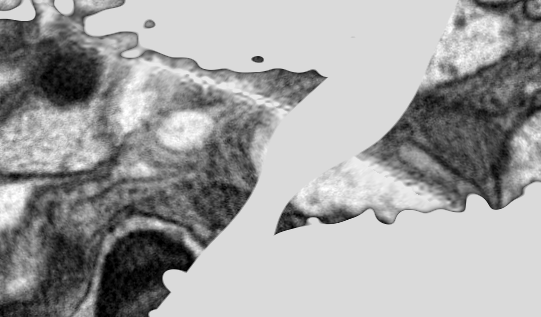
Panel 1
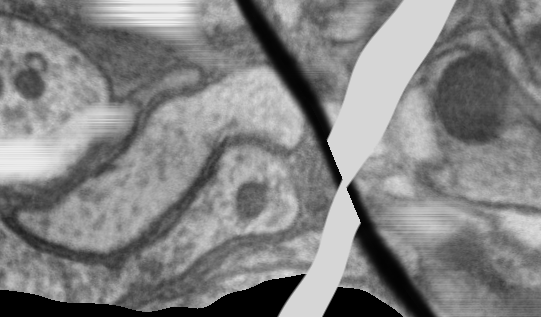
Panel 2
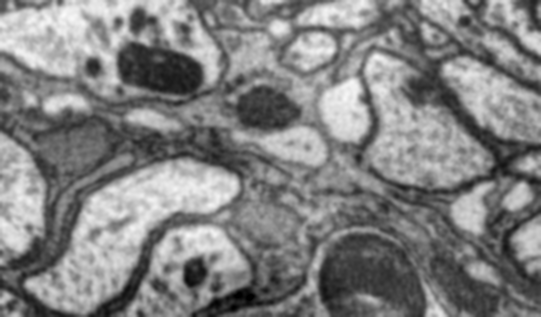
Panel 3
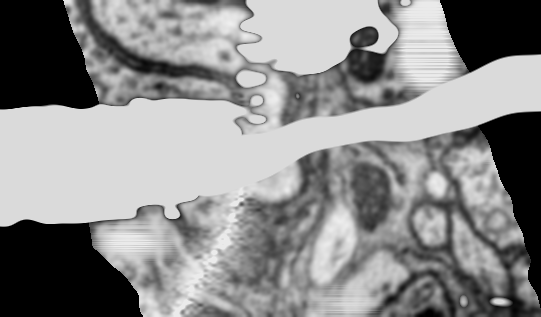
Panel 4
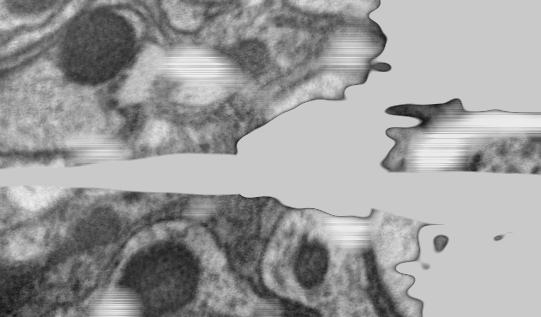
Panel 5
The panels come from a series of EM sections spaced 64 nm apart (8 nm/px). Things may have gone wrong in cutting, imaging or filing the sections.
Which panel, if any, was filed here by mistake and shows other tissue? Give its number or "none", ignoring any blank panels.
none

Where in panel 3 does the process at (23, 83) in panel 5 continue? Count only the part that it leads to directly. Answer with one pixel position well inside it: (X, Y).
(418, 142)

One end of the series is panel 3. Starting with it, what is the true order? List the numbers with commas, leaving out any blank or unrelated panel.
3, 4, 1, 2, 5

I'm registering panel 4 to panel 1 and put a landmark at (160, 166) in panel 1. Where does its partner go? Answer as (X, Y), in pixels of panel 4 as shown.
(302, 302)

